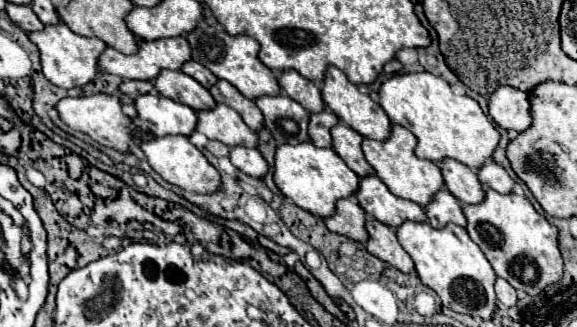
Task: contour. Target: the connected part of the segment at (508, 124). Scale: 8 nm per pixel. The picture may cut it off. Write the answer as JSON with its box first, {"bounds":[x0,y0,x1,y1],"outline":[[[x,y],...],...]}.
{"bounds":[489,87,531,131],"outline":[[[497,87],[489,95],[489,117],[507,131],[525,131],[531,125],[529,95],[515,87]]]}

